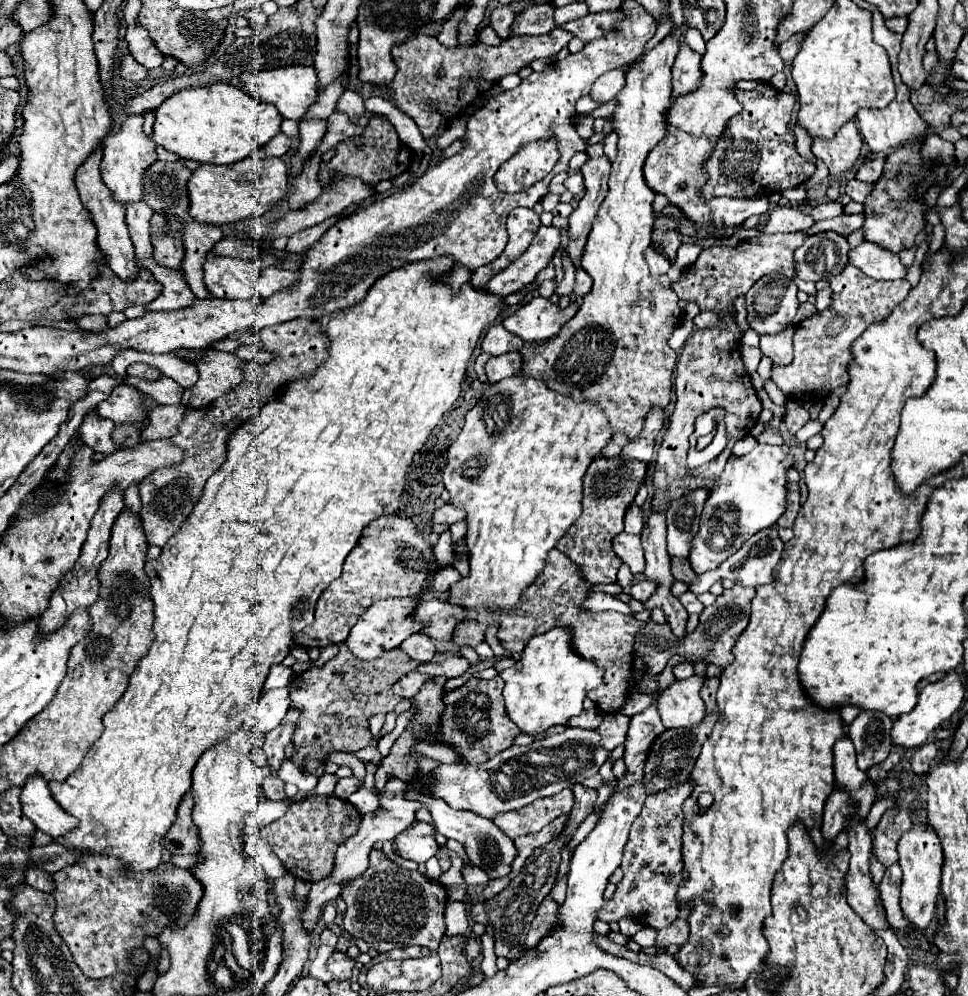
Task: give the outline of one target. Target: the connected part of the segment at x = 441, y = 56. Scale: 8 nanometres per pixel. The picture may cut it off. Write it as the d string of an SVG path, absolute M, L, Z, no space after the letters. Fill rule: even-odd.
M555 27L551 33L537 37L509 37L495 47L485 43L445 47L435 37L417 35L401 45L395 45L391 51L397 73L403 73L403 101L399 103L399 111L409 115L417 123L421 135L429 139L439 133L445 119L453 119L463 109L469 109L501 77L519 73L533 59L555 57L571 39L573 35L563 27ZM439 69L443 69L443 73Z

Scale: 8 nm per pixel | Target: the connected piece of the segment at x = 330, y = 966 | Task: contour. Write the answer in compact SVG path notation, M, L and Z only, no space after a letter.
M335 951L329 961L327 961L327 971L333 973L333 979L349 979L351 977L351 969L353 969L353 961L351 959L345 959L345 953L339 953Z

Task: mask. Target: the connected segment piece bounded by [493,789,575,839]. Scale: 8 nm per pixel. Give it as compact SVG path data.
M563 789L561 793L537 799L535 803L519 809L519 811L507 811L503 815L495 815L495 825L511 839L527 833L537 833L545 825L549 825L559 815L571 813L571 807L575 805L575 797L571 789Z

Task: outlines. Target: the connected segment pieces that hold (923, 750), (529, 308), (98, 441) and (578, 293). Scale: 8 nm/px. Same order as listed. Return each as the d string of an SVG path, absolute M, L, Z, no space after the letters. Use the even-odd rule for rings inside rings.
M929 741L929 743L925 743L923 747L919 747L919 749L913 753L913 757L911 757L911 767L913 767L913 771L919 773L919 775L927 773L929 767L931 767L931 763L937 759L937 755L939 755L939 745L937 745L935 741Z
M533 295L527 305L519 307L513 315L503 319L503 327L523 341L543 341L551 339L559 333L563 323L567 323L577 313L577 305L571 303L569 307L561 309L559 305L553 305L549 299L541 295Z
M91 409L91 411L85 415L79 431L81 431L81 435L83 435L83 441L85 441L89 447L93 447L93 449L99 451L99 453L111 455L111 453L117 451L117 445L111 441L111 431L113 431L113 427L115 427L115 423L111 423L111 419L103 419L95 409Z
M577 269L577 283L575 283L575 297L585 297L589 291L591 291L591 287L593 287L593 279L581 269Z

